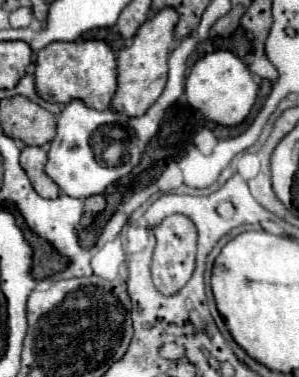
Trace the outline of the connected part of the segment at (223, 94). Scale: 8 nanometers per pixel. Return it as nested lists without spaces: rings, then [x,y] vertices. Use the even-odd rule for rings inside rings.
[[[217,50],[203,56],[191,68],[191,74],[187,76],[187,82],[185,82],[185,94],[189,104],[201,114],[205,114],[211,122],[217,122],[223,126],[241,124],[253,108],[257,100],[257,92],[259,92],[259,84],[255,82],[249,68],[239,56],[235,56],[229,50]]]

